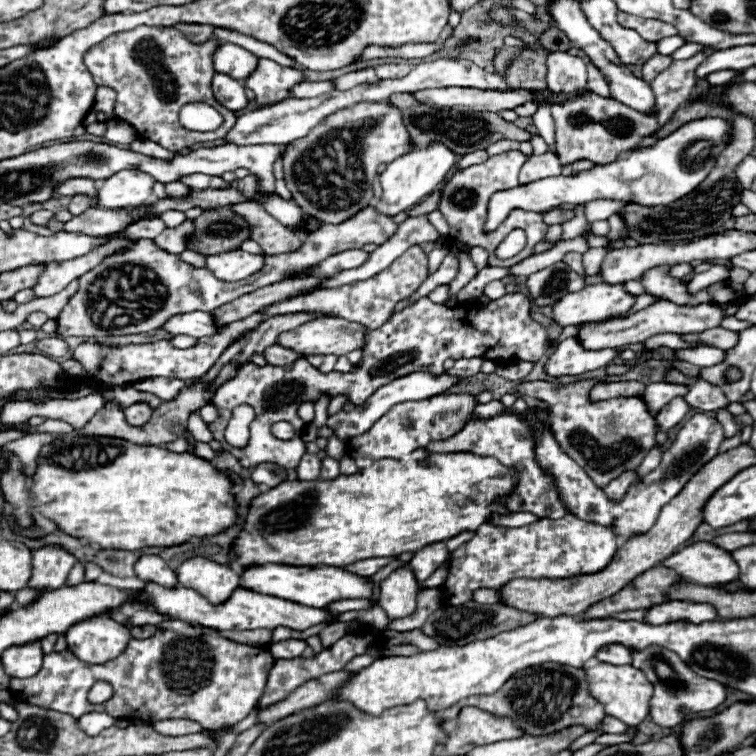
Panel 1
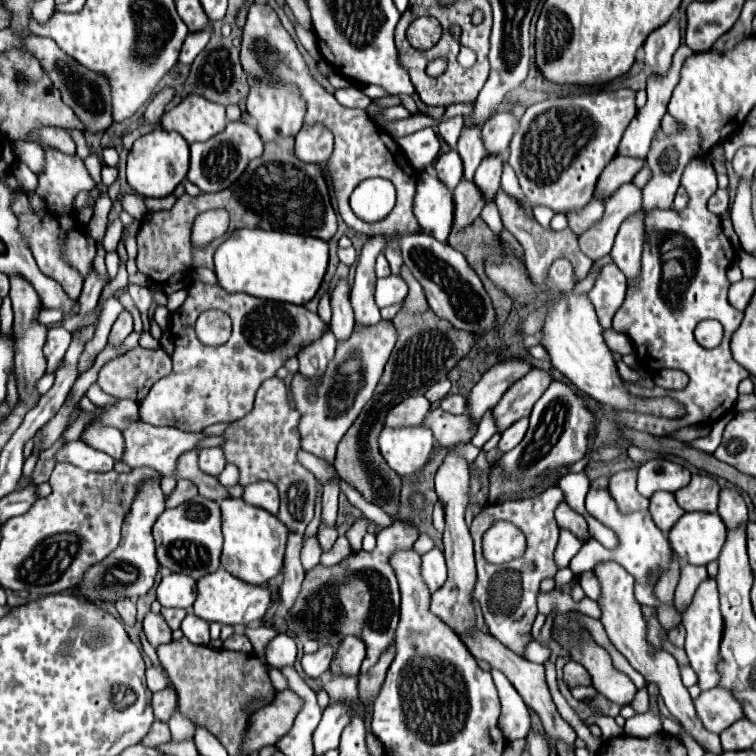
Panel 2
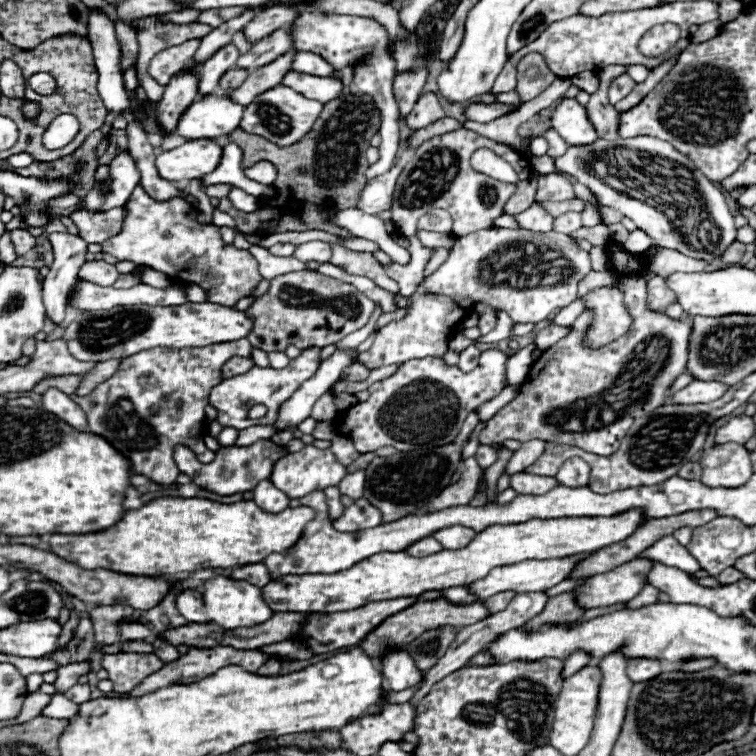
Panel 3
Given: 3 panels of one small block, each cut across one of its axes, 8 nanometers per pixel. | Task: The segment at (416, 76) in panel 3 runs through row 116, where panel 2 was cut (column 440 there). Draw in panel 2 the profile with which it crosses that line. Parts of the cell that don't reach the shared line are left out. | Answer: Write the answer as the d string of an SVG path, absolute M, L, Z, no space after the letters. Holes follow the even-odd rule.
M452 394L452 396L446 396L440 402L440 408L446 410L446 412L452 412L452 414L464 414L466 408L468 408L468 402L466 402L466 396Z

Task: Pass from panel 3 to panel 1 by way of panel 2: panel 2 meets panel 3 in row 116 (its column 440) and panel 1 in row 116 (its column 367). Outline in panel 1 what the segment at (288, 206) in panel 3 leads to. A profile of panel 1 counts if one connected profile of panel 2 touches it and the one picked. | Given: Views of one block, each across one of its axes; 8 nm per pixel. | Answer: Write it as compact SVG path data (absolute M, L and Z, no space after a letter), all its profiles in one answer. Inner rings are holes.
M402 94L402 96L392 96L388 102L396 104L398 108L402 108L410 138L414 148L426 148L430 142L440 142L446 148L450 148L454 154L468 154L474 150L484 150L488 144L496 142L496 140L530 140L532 134L516 128L512 122L502 120L496 112L454 112L454 110L436 110L430 108L426 104L420 104L414 100L414 96L410 94Z

